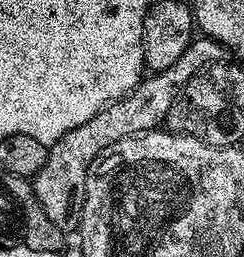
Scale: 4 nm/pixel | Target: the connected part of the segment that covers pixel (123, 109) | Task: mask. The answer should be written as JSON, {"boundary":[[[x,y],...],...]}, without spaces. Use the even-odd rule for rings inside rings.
{"boundary":[[[196,36],[189,47],[185,47],[185,55],[177,59],[177,63],[165,67],[165,71],[144,76],[139,86],[127,97],[107,105],[89,119],[89,123],[81,123],[81,127],[73,127],[55,144],[50,146],[45,159],[45,167],[37,171],[33,179],[35,198],[45,211],[48,221],[52,221],[59,229],[75,231],[79,228],[79,214],[83,212],[83,188],[87,186],[87,173],[97,158],[108,152],[123,137],[134,137],[149,129],[158,129],[166,122],[169,107],[173,107],[173,99],[208,65],[218,65],[224,60],[225,50],[220,41],[211,37]]]}

